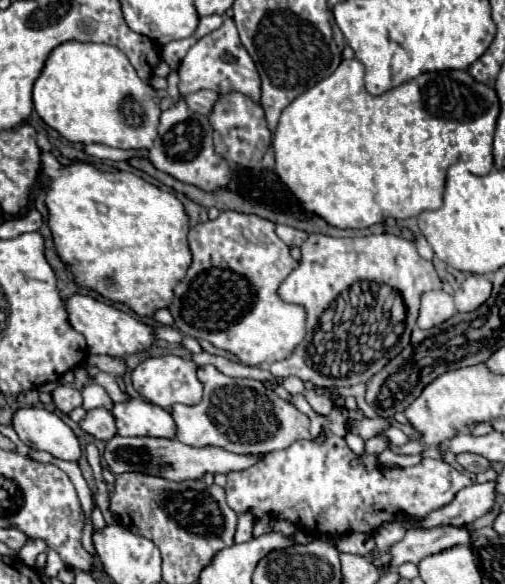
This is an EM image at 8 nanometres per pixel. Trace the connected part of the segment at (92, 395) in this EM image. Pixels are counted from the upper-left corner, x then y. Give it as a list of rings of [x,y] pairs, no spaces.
[[[89,384],[83,388],[83,408],[91,410],[91,408],[111,408],[111,398],[109,394],[99,386],[99,384]]]

